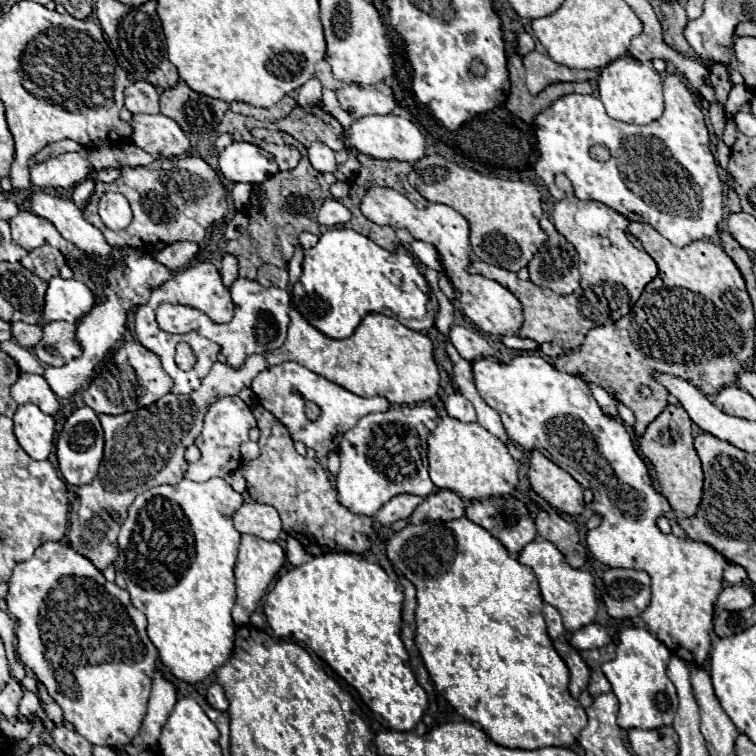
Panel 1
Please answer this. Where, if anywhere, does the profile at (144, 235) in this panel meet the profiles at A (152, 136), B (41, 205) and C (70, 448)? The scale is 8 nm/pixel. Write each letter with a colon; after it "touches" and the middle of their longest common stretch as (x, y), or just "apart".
A: touches (183, 155)
B: touches (98, 229)
C: apart

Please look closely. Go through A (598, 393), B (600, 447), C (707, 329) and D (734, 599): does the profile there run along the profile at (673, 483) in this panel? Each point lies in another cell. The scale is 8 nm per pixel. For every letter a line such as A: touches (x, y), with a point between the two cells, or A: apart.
A: apart
B: touches (667, 500)
C: touches (652, 420)
D: apart

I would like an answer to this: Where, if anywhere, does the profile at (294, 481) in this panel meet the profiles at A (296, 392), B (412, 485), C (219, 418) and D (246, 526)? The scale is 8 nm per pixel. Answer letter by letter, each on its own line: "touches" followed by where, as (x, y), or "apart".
A: touches (277, 419)
B: touches (347, 507)
C: touches (254, 417)
D: touches (270, 505)

